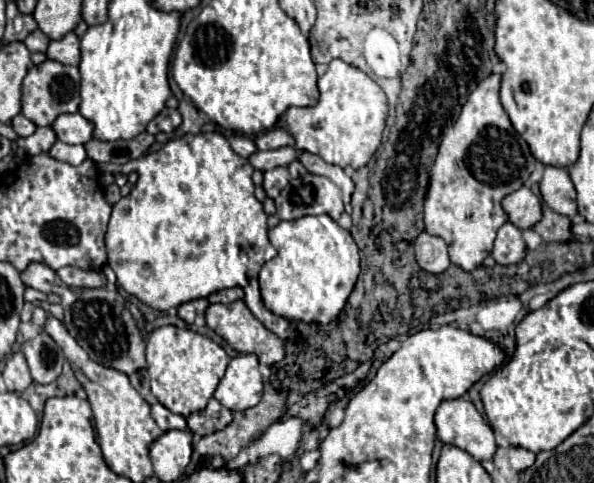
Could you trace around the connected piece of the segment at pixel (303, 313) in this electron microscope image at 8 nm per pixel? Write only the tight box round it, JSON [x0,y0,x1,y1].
[260,215,360,325]

